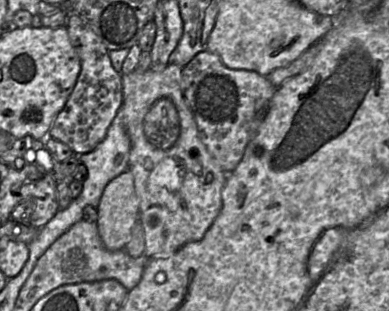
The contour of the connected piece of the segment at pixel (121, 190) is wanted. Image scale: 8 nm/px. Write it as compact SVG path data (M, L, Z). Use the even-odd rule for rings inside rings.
M126 170L105 187L97 209L97 227L104 246L110 251L124 249L131 238L134 225L139 222L139 199L133 174Z

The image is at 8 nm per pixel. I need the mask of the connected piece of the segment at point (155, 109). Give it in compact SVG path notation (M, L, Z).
M170 98L156 100L144 118L144 133L154 147L161 150L171 148L180 134L177 109Z

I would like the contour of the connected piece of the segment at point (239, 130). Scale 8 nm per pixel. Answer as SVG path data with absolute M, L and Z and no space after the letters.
M208 50L198 53L183 67L181 74L181 90L191 110L199 131L199 137L215 162L225 173L231 173L243 158L248 143L256 135L265 119L270 101L277 87L254 71L230 69L223 64L220 57Z

